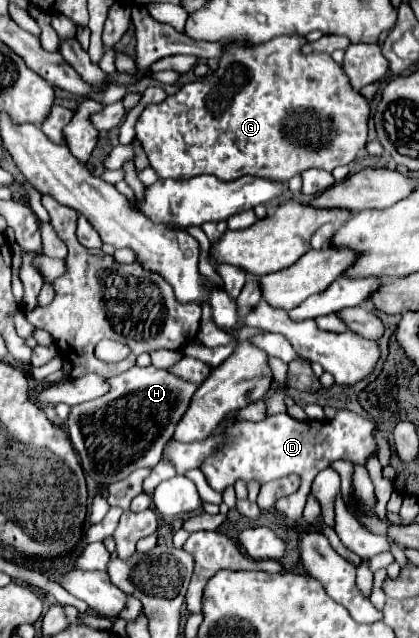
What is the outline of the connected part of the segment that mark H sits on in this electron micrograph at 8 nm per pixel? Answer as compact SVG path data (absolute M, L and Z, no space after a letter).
M134 365L126 373L110 379L110 391L102 399L94 399L90 403L82 403L70 411L70 441L80 455L84 471L96 479L100 485L110 485L126 479L134 469L140 467L156 467L162 457L164 443L174 435L176 423L182 419L186 409L190 407L190 399L194 391L200 387L190 381L182 381L174 373L166 369L138 367Z

